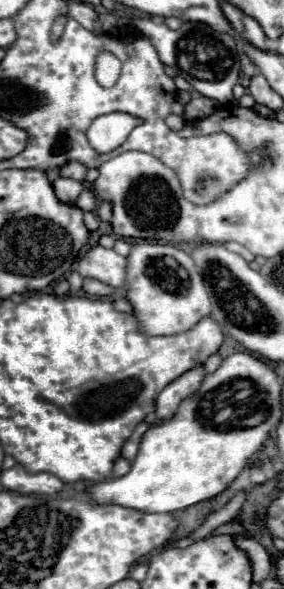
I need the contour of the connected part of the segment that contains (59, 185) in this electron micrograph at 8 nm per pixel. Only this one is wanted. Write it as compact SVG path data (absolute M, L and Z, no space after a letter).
M58 178L54 184L54 192L58 194L58 198L62 202L68 202L68 204L74 204L76 198L80 196L84 184L82 182L76 182L76 180L70 180L70 178Z

